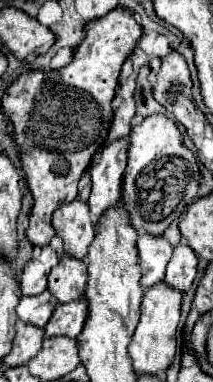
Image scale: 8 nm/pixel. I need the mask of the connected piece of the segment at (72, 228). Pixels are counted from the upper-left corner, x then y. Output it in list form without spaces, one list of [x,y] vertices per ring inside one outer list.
[[[74,200],[64,204],[54,212],[52,226],[56,234],[64,240],[64,252],[78,260],[86,258],[88,246],[94,240],[94,222],[90,220],[88,204],[82,200]]]

